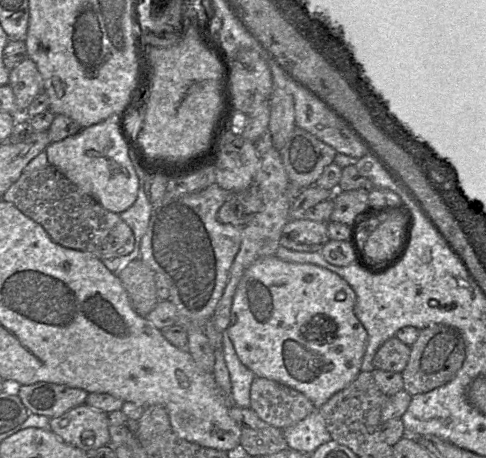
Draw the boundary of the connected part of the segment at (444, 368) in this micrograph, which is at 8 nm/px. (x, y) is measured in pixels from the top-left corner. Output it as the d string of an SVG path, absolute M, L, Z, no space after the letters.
M443 324L432 325L420 330L416 342L410 348L410 358L402 372L402 377L404 390L412 397L449 383L462 367L466 356L461 332L452 326Z

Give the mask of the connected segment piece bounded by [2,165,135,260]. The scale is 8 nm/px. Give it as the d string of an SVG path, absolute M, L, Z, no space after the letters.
M50 165L31 173L23 172L2 199L13 203L24 215L40 224L50 238L63 247L90 253L100 260L127 256L134 249L134 234L119 214L106 210L82 193Z

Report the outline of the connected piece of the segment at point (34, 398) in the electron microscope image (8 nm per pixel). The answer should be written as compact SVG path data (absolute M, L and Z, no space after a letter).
M37 382L15 387L16 394L29 413L53 418L85 404L88 392L65 385Z

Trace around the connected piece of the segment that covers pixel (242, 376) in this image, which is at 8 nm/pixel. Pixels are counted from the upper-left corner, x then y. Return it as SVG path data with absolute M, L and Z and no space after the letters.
M222 332L223 351L231 381L230 403L241 408L250 408L250 388L255 374L238 358L227 332Z

